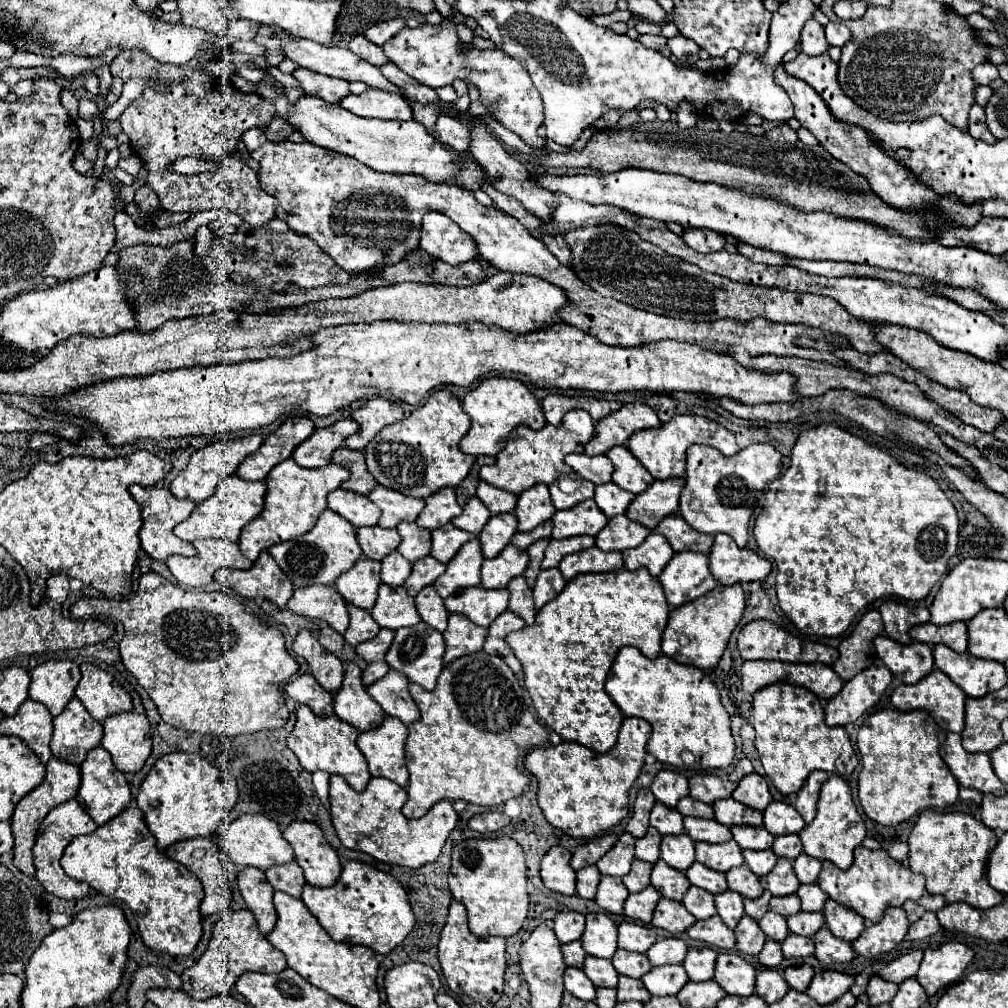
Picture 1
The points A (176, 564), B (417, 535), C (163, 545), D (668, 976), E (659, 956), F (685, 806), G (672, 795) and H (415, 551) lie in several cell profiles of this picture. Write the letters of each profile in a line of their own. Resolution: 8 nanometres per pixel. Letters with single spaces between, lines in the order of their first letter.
A
B H
C
D
E
F
G

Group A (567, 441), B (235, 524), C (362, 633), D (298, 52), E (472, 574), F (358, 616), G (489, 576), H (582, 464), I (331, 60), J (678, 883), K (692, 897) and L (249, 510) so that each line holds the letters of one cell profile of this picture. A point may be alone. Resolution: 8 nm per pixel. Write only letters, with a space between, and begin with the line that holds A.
A
B L
C F
D I
E
G
H
J
K

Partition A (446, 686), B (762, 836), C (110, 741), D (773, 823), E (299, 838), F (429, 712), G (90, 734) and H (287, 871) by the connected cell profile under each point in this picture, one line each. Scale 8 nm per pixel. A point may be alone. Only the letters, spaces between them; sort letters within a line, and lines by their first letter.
A F
B
C
D
E
G
H

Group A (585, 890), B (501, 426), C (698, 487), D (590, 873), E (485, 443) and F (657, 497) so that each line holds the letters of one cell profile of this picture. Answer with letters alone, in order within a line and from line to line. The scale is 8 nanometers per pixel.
A D
B E
C
F

